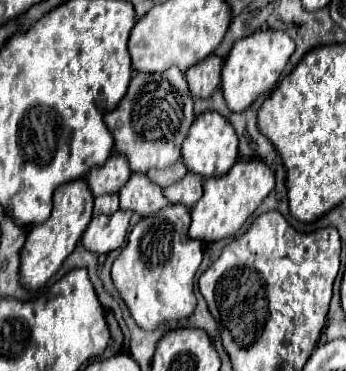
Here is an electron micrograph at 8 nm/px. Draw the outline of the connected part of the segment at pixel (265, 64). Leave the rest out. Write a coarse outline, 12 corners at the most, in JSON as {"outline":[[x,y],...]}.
{"outline":[[286,31],[234,43],[222,69],[228,109],[272,91],[292,53]]}

